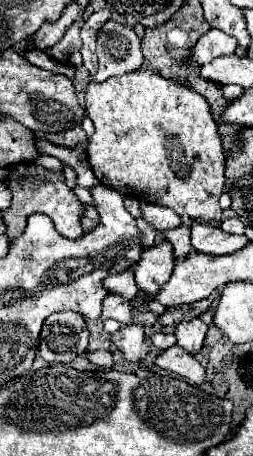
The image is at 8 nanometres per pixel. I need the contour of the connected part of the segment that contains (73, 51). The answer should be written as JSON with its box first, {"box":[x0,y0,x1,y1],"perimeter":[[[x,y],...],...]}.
{"box":[44,23,82,65],"perimeter":[[[72,23],[70,29],[64,33],[64,37],[52,47],[52,49],[44,49],[54,61],[62,63],[62,65],[82,65],[82,57],[80,57],[80,25]]]}

